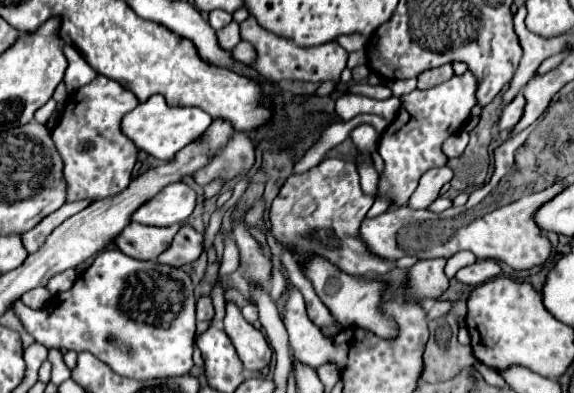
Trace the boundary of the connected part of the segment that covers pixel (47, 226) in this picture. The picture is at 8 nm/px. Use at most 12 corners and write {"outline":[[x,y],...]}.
{"outline":[[91,199],[61,205],[23,235],[23,245],[35,253],[55,227],[85,209]]}

